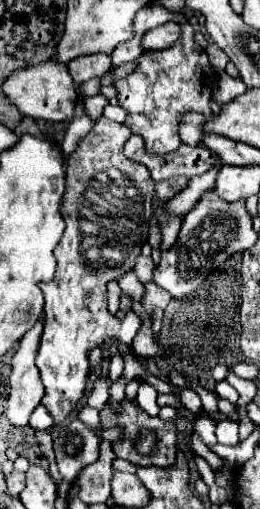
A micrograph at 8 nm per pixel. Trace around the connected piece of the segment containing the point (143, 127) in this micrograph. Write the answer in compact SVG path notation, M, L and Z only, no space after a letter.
M184 22L178 42L164 50L146 50L138 58L136 72L114 84L118 90L120 106L126 110L124 124L132 130L132 134L144 138L144 148L148 148L150 156L162 156L182 146L178 128L184 114L200 112L206 118L212 116L212 90L206 84L210 76L208 68L212 66L208 64L204 48L194 42L194 30L188 22Z

